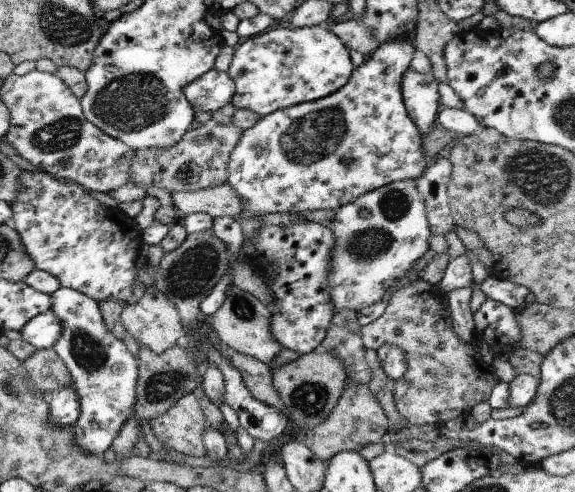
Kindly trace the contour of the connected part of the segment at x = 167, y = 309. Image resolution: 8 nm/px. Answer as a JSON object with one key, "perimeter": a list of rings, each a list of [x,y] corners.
{"perimeter":[[[153,285],[147,287],[143,296],[135,303],[125,305],[120,314],[120,323],[126,333],[132,335],[137,345],[147,347],[155,354],[161,354],[184,338],[185,327],[180,323],[178,311],[173,303],[166,299],[165,293]]]}

